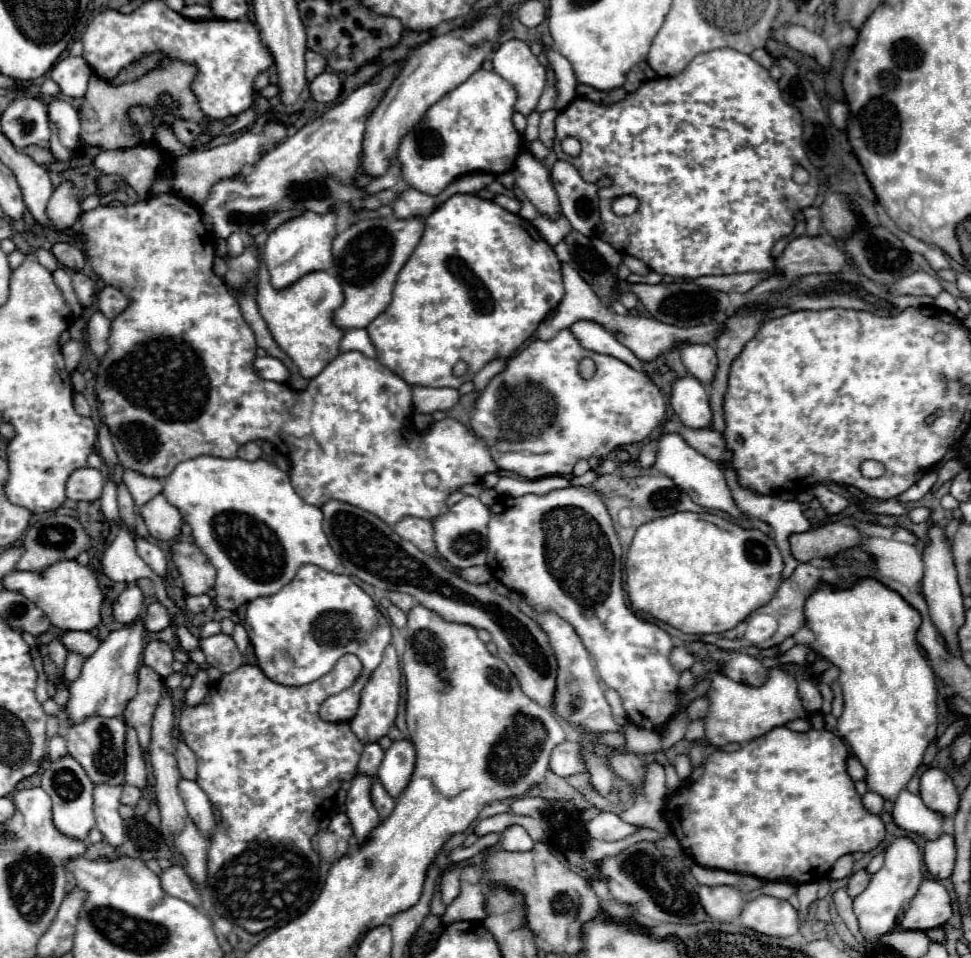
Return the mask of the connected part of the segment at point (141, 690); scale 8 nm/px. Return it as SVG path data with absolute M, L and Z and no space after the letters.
M142 665L138 675L138 695L126 705L122 713L124 723L136 731L142 751L146 751L150 743L150 681L154 681L154 671Z

